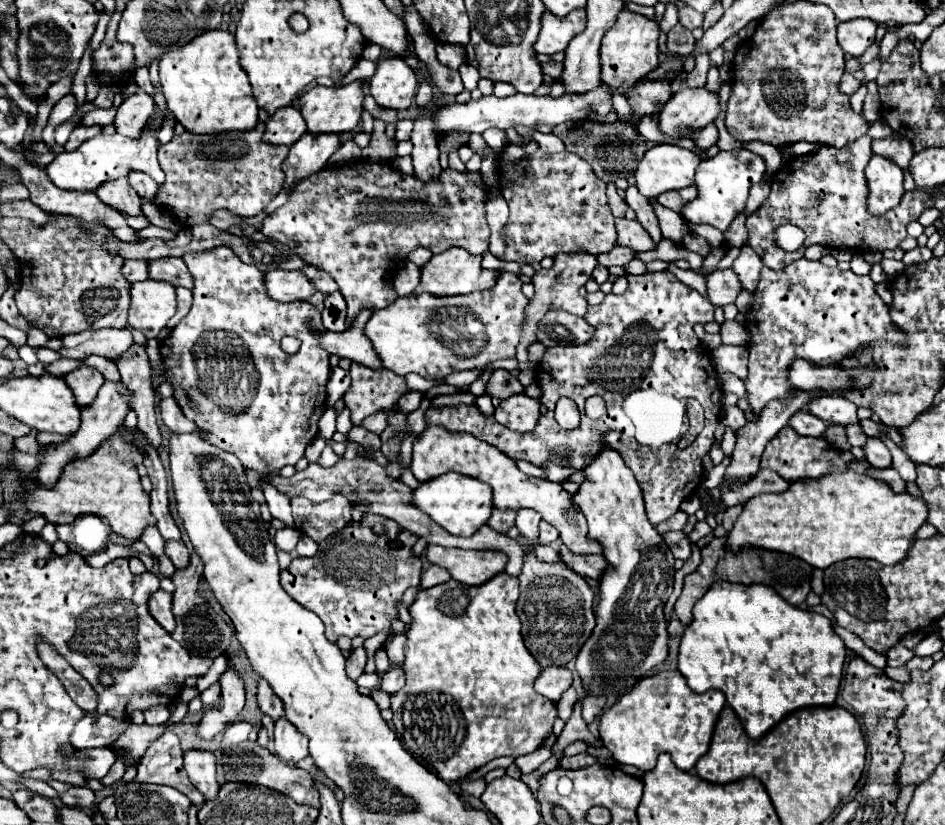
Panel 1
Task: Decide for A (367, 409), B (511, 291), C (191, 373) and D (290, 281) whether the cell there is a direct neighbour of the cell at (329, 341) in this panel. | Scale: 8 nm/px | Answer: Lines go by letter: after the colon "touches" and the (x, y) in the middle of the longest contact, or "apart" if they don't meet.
A: touches (367, 366)
B: touches (369, 341)
C: touches (320, 344)
D: apart

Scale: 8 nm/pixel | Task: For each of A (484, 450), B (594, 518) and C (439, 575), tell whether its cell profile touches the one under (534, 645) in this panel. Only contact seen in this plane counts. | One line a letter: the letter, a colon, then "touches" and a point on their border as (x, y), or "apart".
A: touches (531, 510)
B: touches (592, 630)
C: apart

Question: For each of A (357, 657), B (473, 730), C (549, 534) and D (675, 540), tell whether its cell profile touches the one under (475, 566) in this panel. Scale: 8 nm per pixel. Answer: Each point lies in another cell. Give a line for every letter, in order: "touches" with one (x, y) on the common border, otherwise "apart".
A: apart
B: touches (476, 585)
C: apart
D: apart

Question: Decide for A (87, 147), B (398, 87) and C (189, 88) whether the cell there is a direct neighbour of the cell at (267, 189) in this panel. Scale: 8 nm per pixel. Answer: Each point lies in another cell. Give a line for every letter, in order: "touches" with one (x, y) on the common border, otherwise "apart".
A: touches (160, 168)
B: apart
C: touches (223, 132)

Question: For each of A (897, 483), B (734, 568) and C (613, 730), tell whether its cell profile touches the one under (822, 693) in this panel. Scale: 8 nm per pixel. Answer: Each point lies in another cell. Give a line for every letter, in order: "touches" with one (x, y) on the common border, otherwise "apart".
A: apart
B: touches (745, 586)
C: touches (705, 691)

